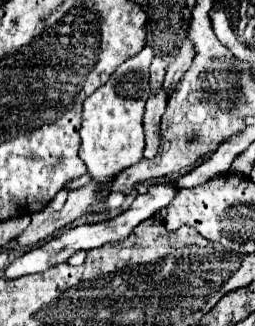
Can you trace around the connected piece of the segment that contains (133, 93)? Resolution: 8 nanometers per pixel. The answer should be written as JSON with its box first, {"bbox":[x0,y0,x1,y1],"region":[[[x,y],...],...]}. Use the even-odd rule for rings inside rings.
{"bbox":[80,46,154,214],"region":[[[146,46],[138,56],[128,58],[118,70],[110,76],[110,80],[100,86],[92,96],[84,102],[84,116],[82,116],[82,144],[80,144],[80,158],[84,160],[92,182],[98,184],[98,200],[90,206],[90,214],[106,212],[104,200],[110,196],[110,180],[114,180],[122,170],[134,166],[142,160],[144,152],[144,130],[142,130],[142,116],[144,104],[150,96],[150,62],[154,58],[154,50]]]}

